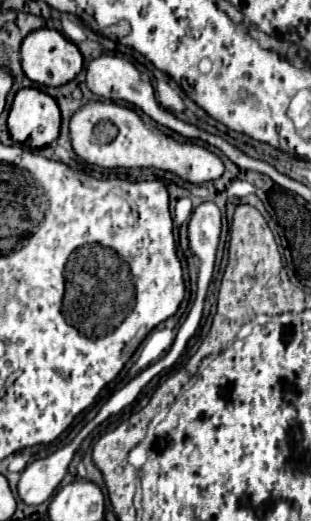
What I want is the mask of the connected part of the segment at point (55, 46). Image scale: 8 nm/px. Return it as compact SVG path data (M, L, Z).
M38 29L32 31L24 41L22 41L22 69L26 73L28 79L32 79L38 85L46 85L46 87L62 87L66 83L70 83L72 79L78 77L78 73L84 67L84 59L80 49L66 39L62 33L54 31L54 29Z

